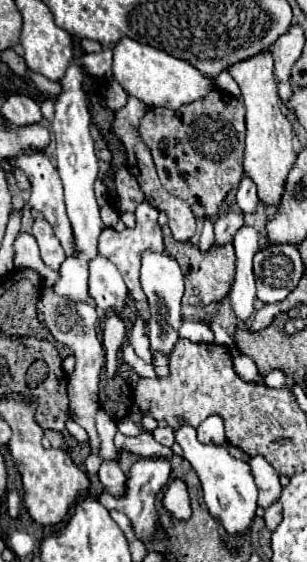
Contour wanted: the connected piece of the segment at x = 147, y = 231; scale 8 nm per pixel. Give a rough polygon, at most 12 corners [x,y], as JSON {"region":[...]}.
{"region":[[136,209],[136,227],[104,229],[98,253],[122,273],[132,297],[140,289],[140,255],[162,251],[158,211]]}

